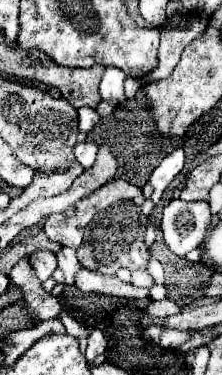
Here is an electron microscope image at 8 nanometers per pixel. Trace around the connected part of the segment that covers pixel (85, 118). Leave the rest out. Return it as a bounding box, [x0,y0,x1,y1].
[79,107,99,133]

